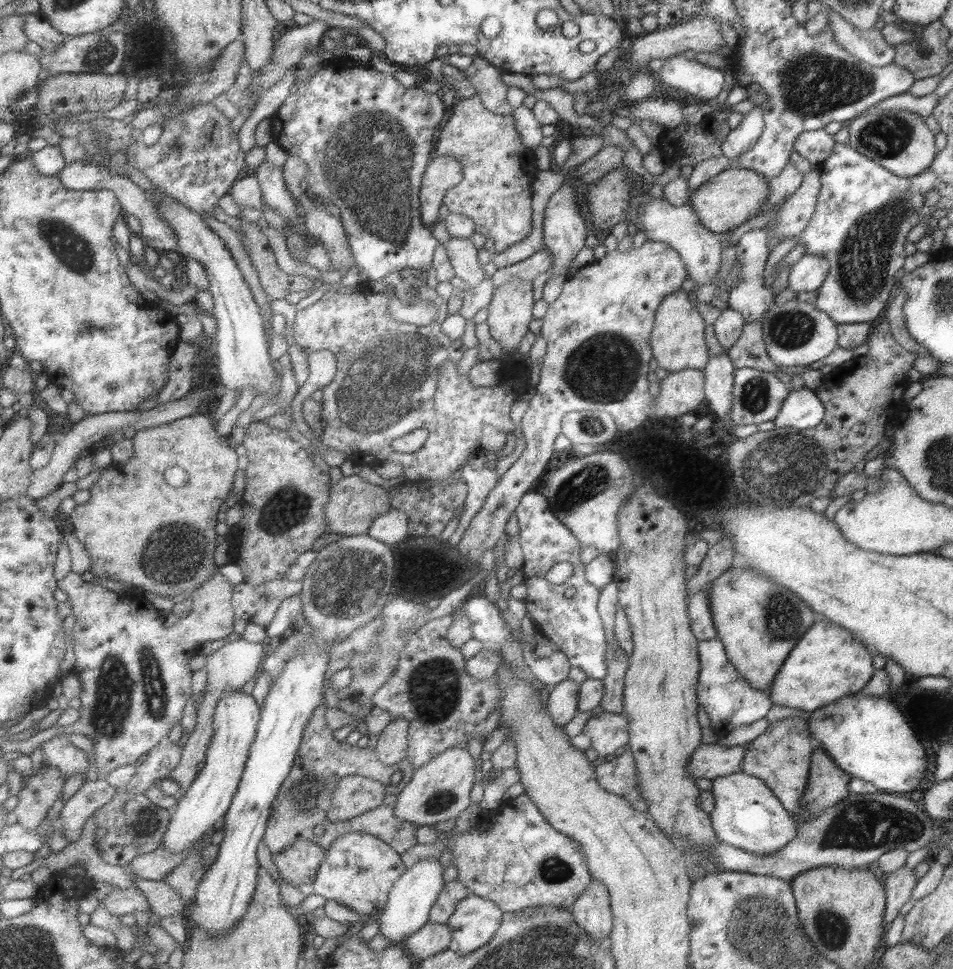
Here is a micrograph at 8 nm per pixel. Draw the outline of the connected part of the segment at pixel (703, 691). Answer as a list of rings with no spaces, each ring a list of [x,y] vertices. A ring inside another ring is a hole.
[[[716,638],[697,642],[697,656],[700,662],[696,697],[699,706],[709,716],[711,728],[716,734],[728,733],[737,726],[747,726],[755,720],[765,718],[773,706],[768,693],[750,686],[728,661],[723,644]]]

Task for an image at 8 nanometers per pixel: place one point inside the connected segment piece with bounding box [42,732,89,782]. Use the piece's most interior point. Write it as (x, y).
(59, 752)

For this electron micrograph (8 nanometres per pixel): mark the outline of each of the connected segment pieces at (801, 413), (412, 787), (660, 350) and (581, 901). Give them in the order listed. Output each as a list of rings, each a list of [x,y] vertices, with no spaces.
[[[802,387],[789,390],[777,416],[772,420],[777,428],[813,428],[824,417],[824,406],[813,390]]]
[[[449,748],[432,758],[427,764],[414,769],[409,782],[403,790],[396,794],[396,801],[393,807],[395,818],[403,822],[410,822],[418,826],[432,826],[435,822],[445,822],[449,818],[456,819],[467,806],[469,802],[469,790],[473,786],[474,758],[469,754],[467,748]]]
[[[680,288],[663,298],[656,308],[650,332],[651,352],[658,366],[669,373],[683,369],[703,370],[711,357],[704,341],[705,326],[696,307],[691,304],[689,292]]]
[[[592,880],[590,885],[573,904],[569,911],[575,924],[588,934],[590,942],[598,942],[608,938],[613,926],[610,911],[609,893],[598,880]]]

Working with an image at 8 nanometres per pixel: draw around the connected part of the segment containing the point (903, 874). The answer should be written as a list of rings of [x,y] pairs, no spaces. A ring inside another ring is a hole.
[[[904,866],[887,875],[884,884],[886,905],[884,906],[883,926],[888,925],[896,917],[903,903],[910,898],[911,889],[916,880],[914,868]]]

